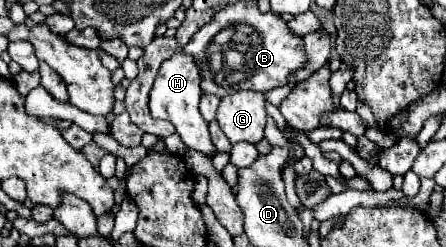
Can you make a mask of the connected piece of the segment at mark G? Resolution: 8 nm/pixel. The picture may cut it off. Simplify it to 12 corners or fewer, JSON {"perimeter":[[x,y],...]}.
{"perimeter":[[225,96],[217,122],[233,144],[265,138],[265,98]]}

